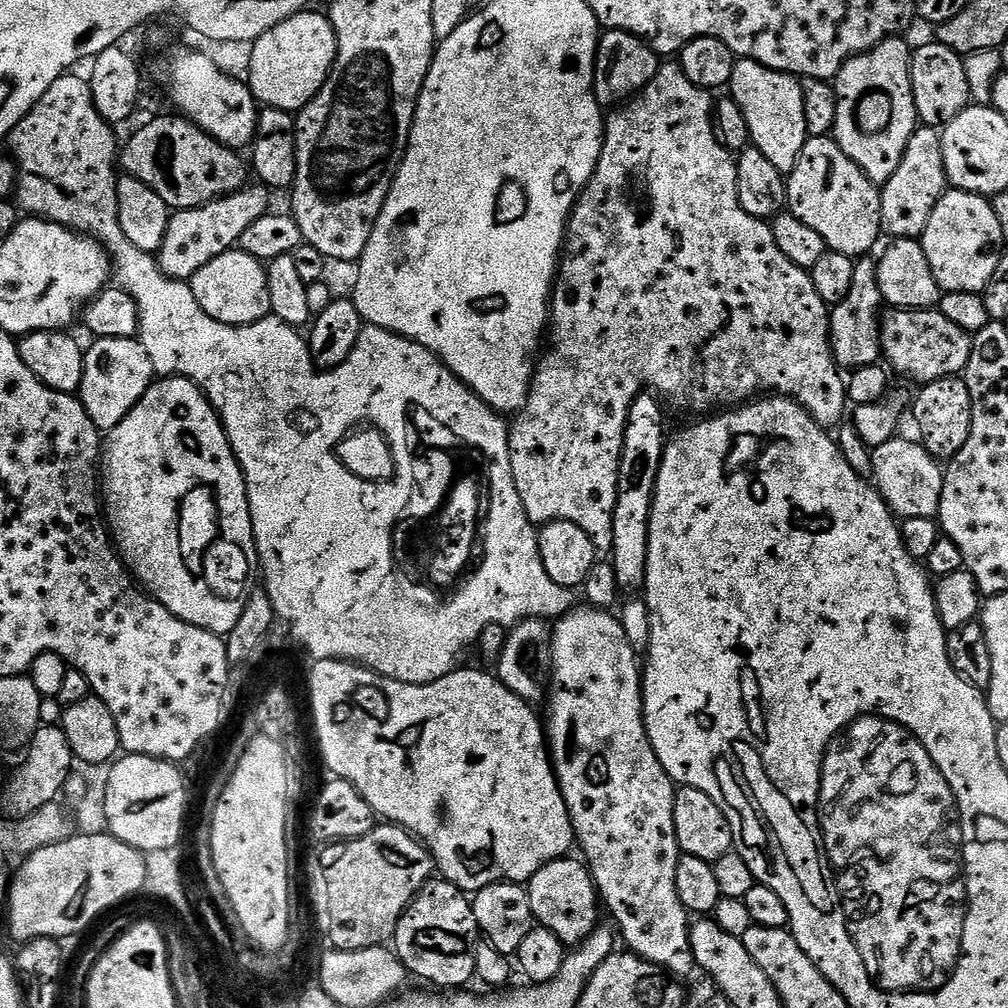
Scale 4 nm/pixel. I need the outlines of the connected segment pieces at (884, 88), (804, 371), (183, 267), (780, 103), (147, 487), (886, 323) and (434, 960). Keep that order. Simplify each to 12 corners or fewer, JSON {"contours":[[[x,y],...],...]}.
{"contours":[[[897,38],[834,77],[836,144],[882,186],[918,127]],[[664,62],[607,117],[508,430],[611,533],[645,389],[845,403],[829,305]],[[245,186],[169,215],[162,274],[191,281],[269,215],[269,189]],[[740,58],[731,99],[751,147],[791,172],[806,139],[804,90]],[[193,380],[102,444],[120,559],[227,637],[256,556],[248,484]],[[938,310],[879,321],[887,367],[916,386],[963,373],[969,333]],[[422,885],[396,927],[413,977],[460,990],[476,976],[471,899]]]}

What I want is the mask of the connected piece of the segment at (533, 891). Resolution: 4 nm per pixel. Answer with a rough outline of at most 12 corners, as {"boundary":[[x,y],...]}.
{"boundary":[[579,859],[526,884],[533,917],[558,937],[591,918],[598,893]]}

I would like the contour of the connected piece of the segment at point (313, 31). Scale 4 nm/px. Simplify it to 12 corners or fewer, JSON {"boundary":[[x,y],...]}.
{"boundary":[[323,11],[278,22],[251,45],[261,105],[300,109],[336,60]]}

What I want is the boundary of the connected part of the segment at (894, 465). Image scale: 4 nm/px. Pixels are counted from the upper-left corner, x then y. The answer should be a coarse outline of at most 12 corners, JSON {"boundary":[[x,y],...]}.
{"boundary":[[893,438],[871,449],[871,479],[897,517],[936,518],[941,461]]}

